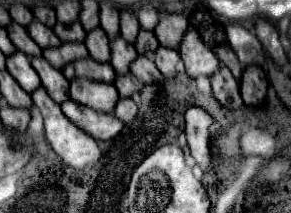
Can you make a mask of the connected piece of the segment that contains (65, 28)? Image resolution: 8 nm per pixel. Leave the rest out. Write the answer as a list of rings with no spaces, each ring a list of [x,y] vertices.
[[[76,21],[76,23],[72,23],[72,25],[62,25],[62,23],[56,23],[56,27],[54,27],[54,33],[58,35],[58,39],[62,41],[62,43],[72,43],[72,41],[80,41],[80,43],[84,43],[84,39],[86,39],[86,31],[82,29],[82,25]]]

